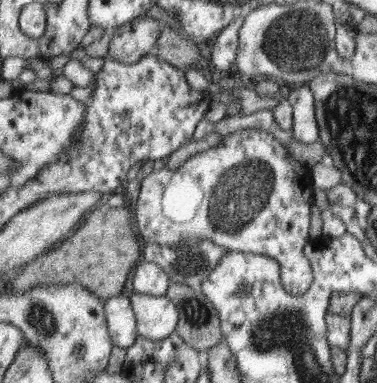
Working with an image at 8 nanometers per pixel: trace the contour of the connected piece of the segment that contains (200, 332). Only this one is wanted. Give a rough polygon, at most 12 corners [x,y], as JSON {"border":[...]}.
{"border":[[170,283],[175,332],[205,351],[222,341],[218,310],[200,289]]}

